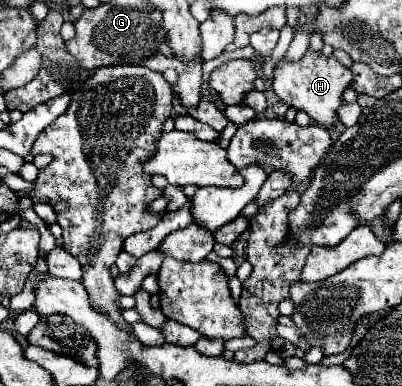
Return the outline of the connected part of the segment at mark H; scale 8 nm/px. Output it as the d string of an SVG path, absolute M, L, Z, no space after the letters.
M307 52L297 62L287 62L287 60L279 62L279 66L275 70L275 78L273 78L273 90L287 106L305 112L315 124L331 128L331 126L341 124L337 110L343 104L341 96L343 96L345 88L351 86L349 84L351 80L353 80L351 70L341 66L333 56L325 58L323 54Z

